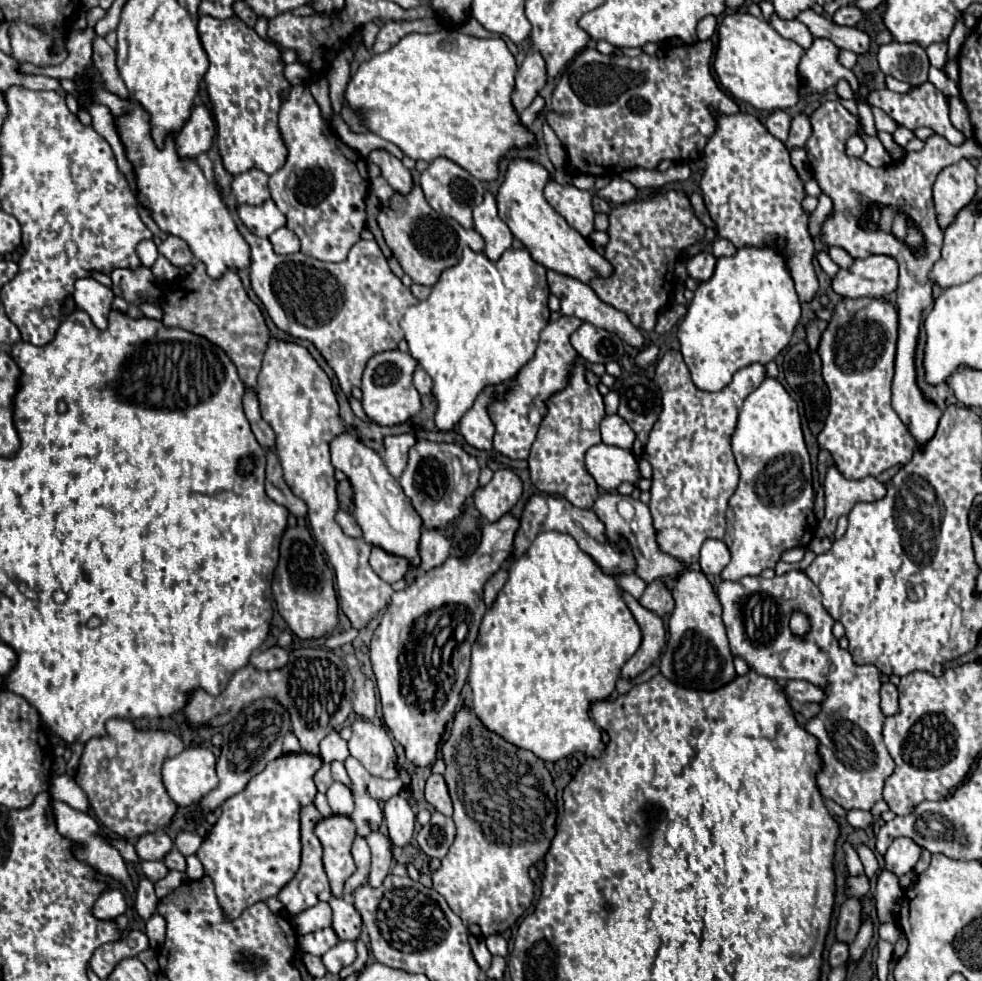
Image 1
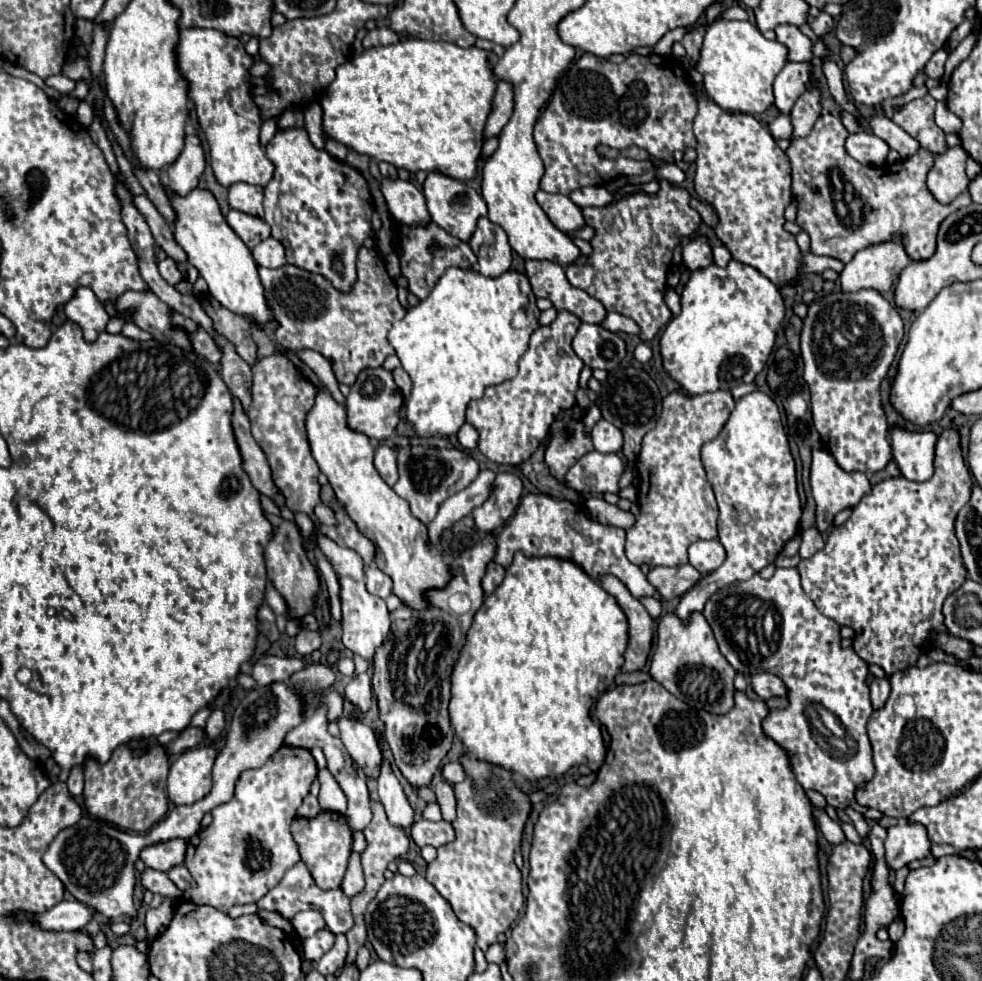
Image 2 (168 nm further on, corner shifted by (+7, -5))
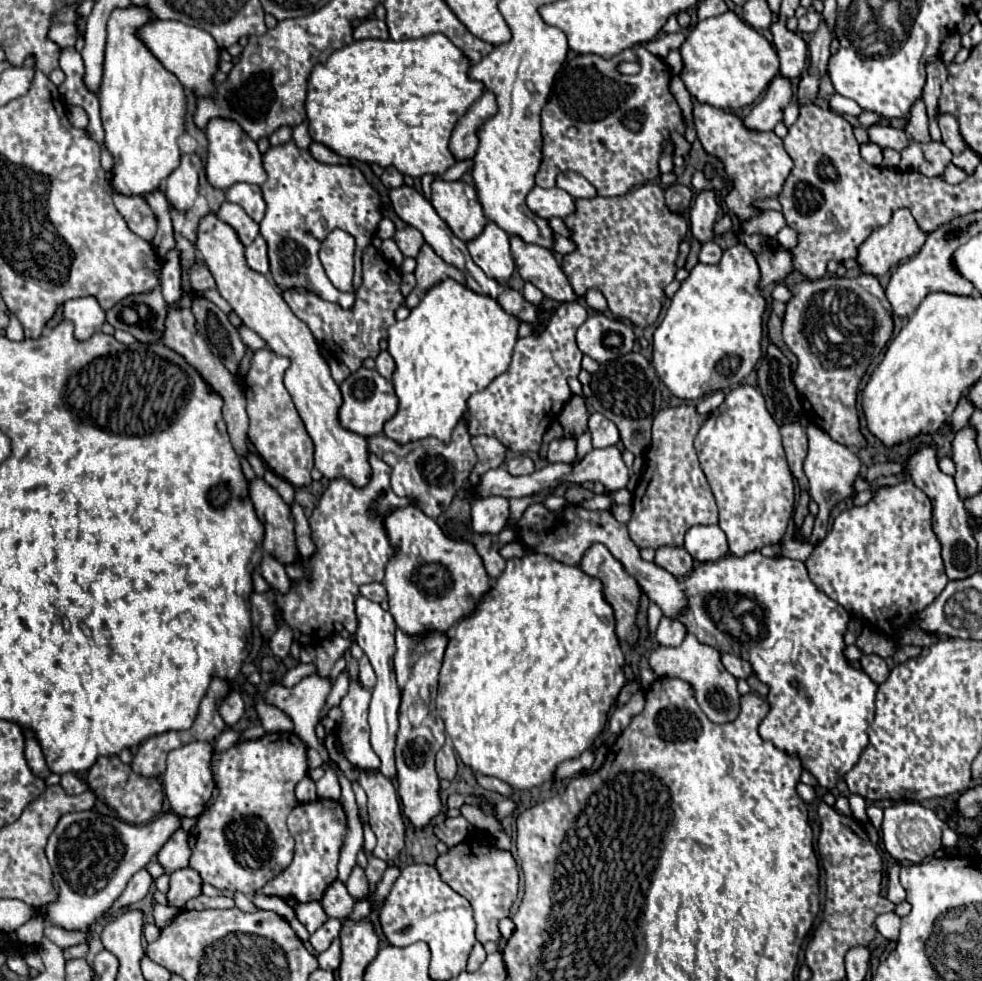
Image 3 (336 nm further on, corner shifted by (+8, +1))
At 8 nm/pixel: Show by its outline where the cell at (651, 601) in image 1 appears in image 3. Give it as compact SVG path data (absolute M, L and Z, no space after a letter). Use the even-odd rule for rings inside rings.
M660 547L656 551L654 563L658 563L658 567L670 571L676 579L684 579L694 569L694 559L690 557L688 551L684 551L684 547L680 547L680 549Z

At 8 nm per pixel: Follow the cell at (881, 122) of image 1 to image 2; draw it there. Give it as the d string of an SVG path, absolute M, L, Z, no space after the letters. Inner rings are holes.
M787 63L783 71L775 77L773 83L773 105L779 113L789 113L799 95L803 95L803 89L807 89L807 83L811 79L811 65L799 65L799 63Z

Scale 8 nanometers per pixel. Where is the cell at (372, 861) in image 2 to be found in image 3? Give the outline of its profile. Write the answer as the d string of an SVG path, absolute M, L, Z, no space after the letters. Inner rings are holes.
M362 771L360 773L360 779L358 783L362 785L362 789L366 791L368 795L368 817L370 817L370 827L374 831L374 835L378 837L378 843L372 851L374 857L378 859L394 859L402 849L404 849L404 833L406 833L406 827L404 827L404 819L402 819L402 811L400 811L400 803L398 803L398 795L396 795L396 789L392 785L390 779L386 779L380 771Z

